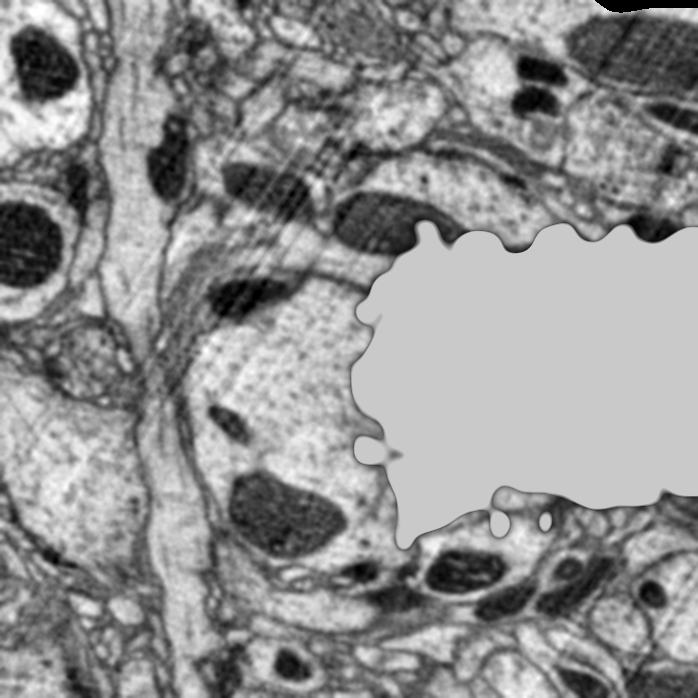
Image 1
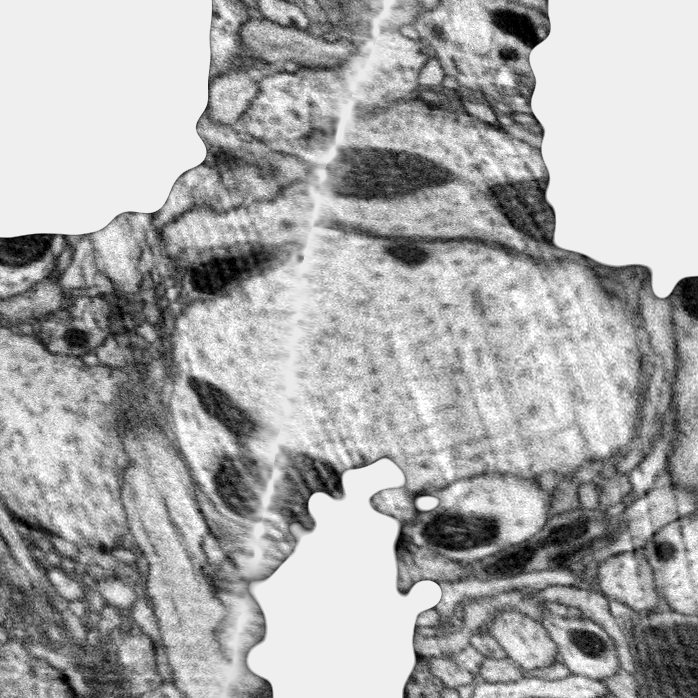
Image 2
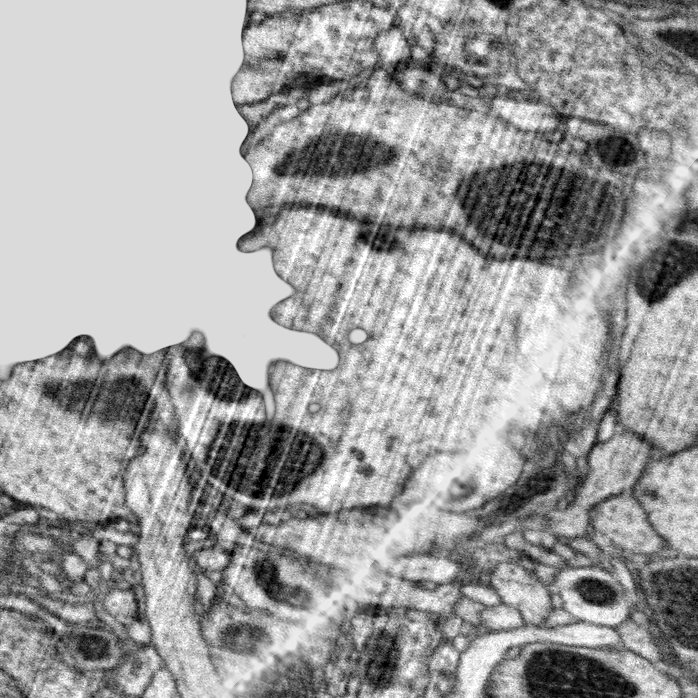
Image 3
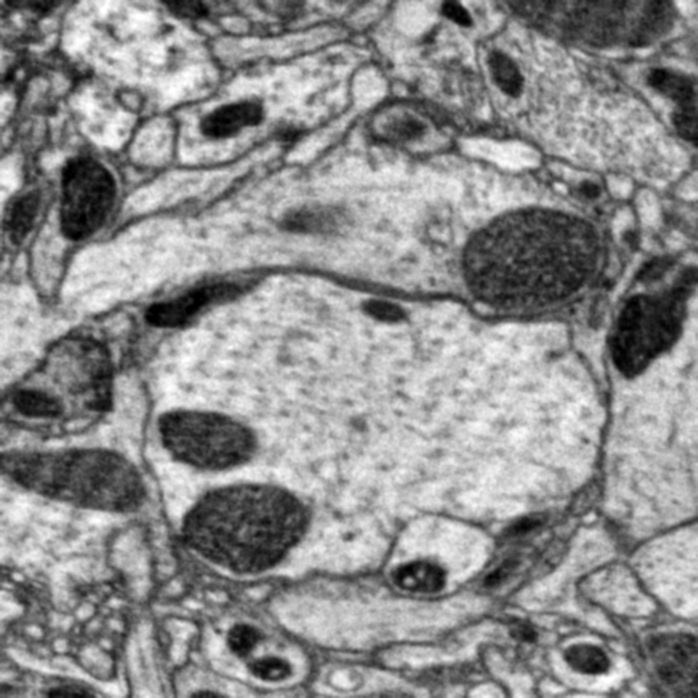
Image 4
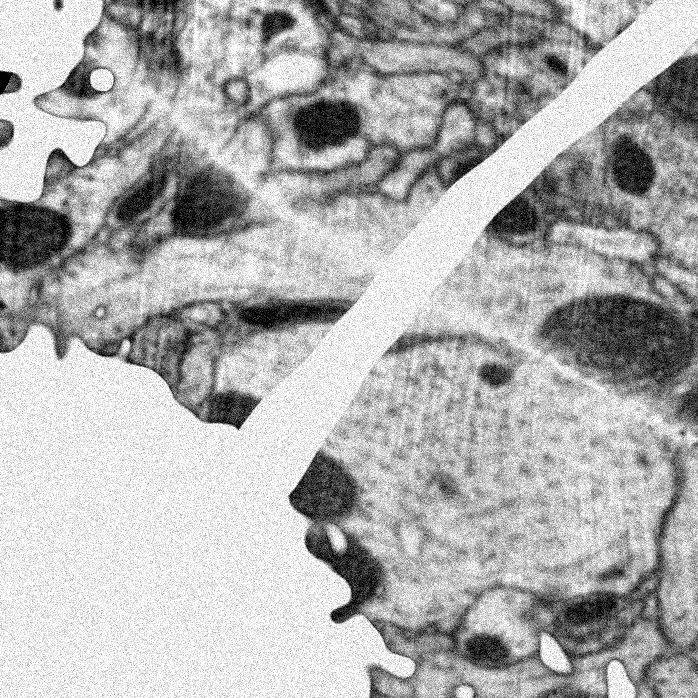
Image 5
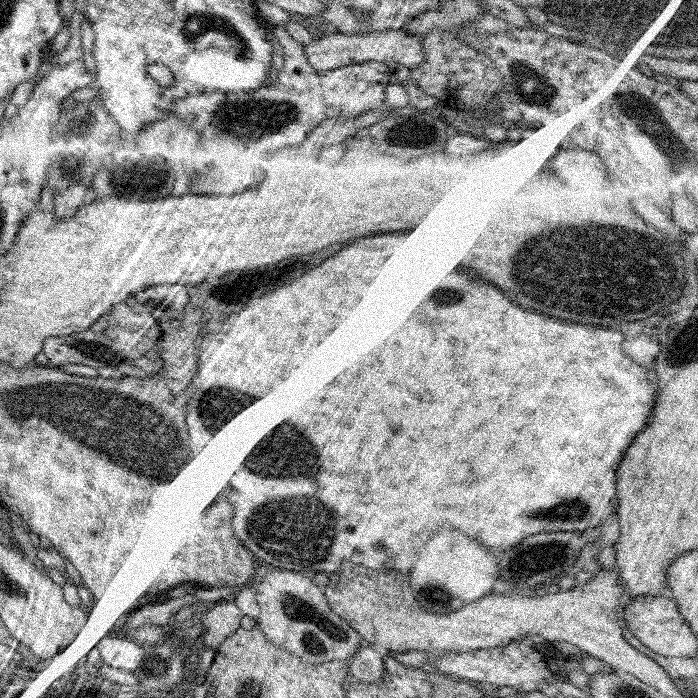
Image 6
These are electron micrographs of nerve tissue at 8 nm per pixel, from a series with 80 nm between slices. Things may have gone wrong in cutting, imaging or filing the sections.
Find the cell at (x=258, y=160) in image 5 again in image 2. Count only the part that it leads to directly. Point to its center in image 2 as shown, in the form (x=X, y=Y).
(x=230, y=94)

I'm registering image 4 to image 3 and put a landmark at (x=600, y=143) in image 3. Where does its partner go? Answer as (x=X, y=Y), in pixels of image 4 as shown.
(x=570, y=182)

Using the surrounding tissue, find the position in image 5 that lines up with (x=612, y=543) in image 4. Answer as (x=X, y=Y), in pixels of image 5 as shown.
(x=673, y=629)

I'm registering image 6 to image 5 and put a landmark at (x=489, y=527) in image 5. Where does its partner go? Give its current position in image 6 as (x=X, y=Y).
(x=434, y=463)

